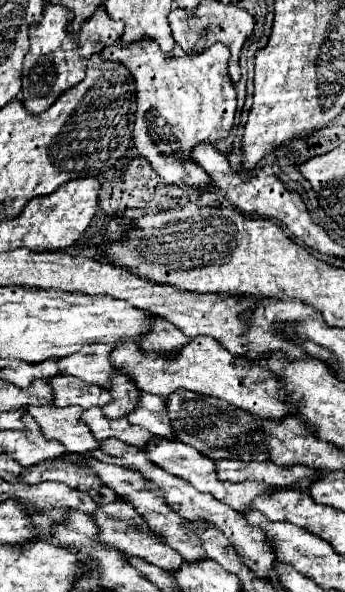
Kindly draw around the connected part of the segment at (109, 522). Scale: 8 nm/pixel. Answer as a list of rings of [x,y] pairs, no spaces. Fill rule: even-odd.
[[[116,501],[116,503],[100,505],[94,515],[94,521],[98,523],[100,533],[102,533],[100,541],[106,541],[108,545],[124,551],[130,557],[146,559],[148,563],[154,563],[154,565],[162,567],[164,571],[178,571],[178,567],[182,563],[182,555],[178,555],[178,551],[174,551],[170,545],[162,545],[158,535],[152,535],[152,531],[148,531],[148,527],[142,523],[142,517],[128,503]],[[142,527],[146,527],[146,529],[142,529]]]

